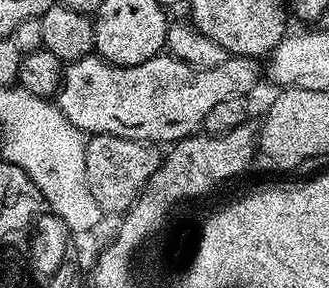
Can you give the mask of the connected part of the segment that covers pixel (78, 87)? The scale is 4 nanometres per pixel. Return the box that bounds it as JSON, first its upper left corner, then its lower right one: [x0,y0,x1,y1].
[55,52,258,144]

